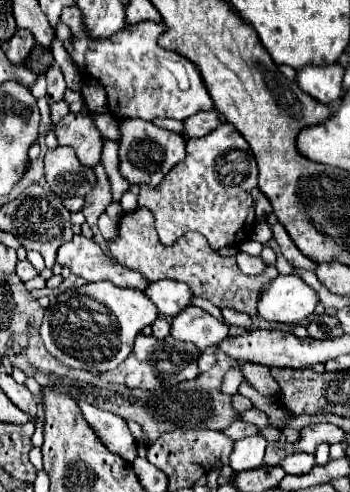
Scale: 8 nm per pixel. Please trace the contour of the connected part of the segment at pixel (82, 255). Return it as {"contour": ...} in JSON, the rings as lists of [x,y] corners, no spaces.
{"contour":[[[74,235],[72,241],[58,249],[58,263],[72,269],[74,275],[86,281],[110,281],[120,287],[144,289],[146,277],[134,269],[122,267],[114,257],[106,255],[92,239],[84,235]]]}

